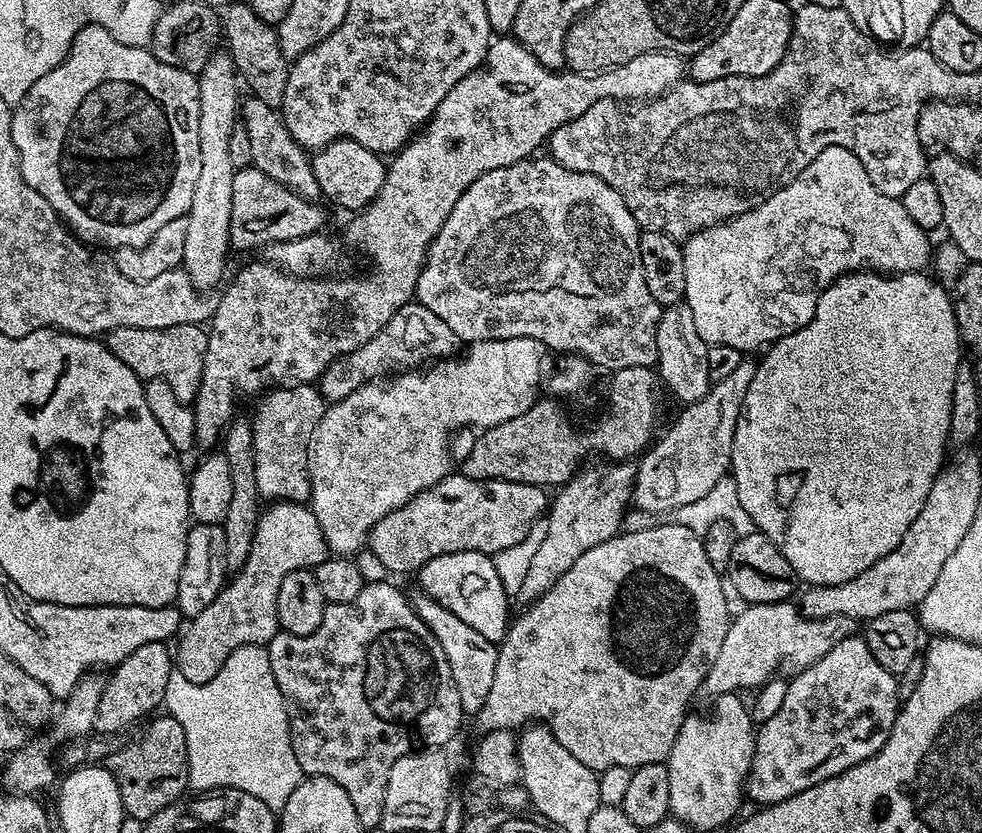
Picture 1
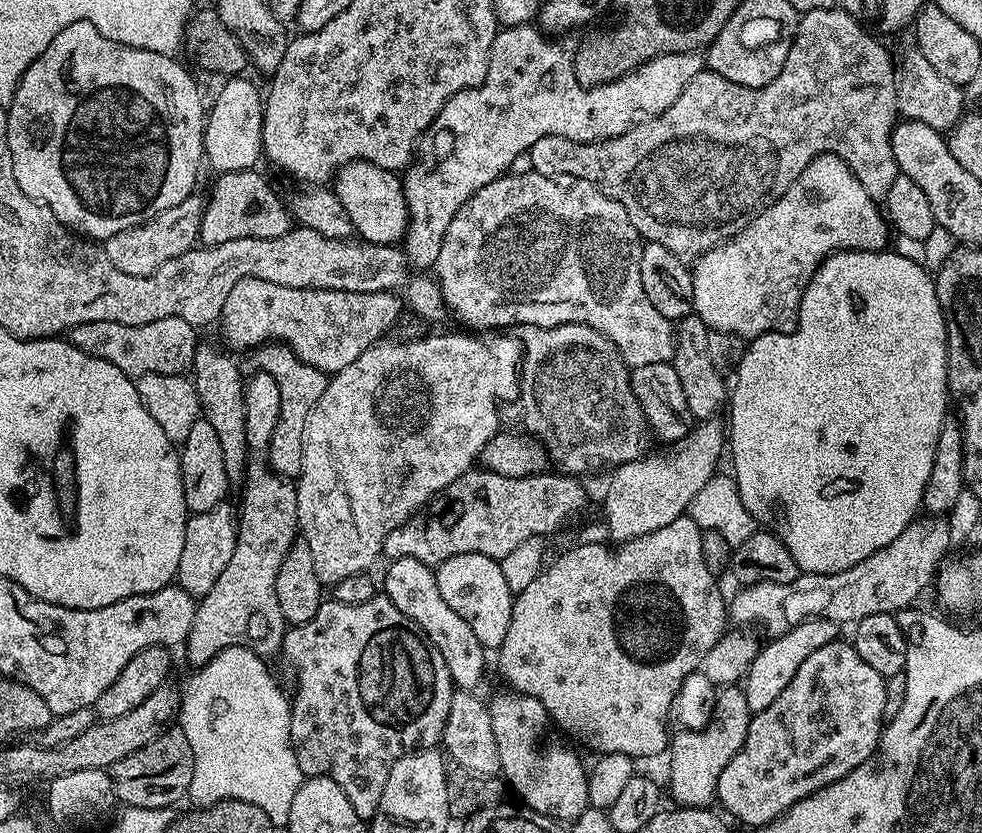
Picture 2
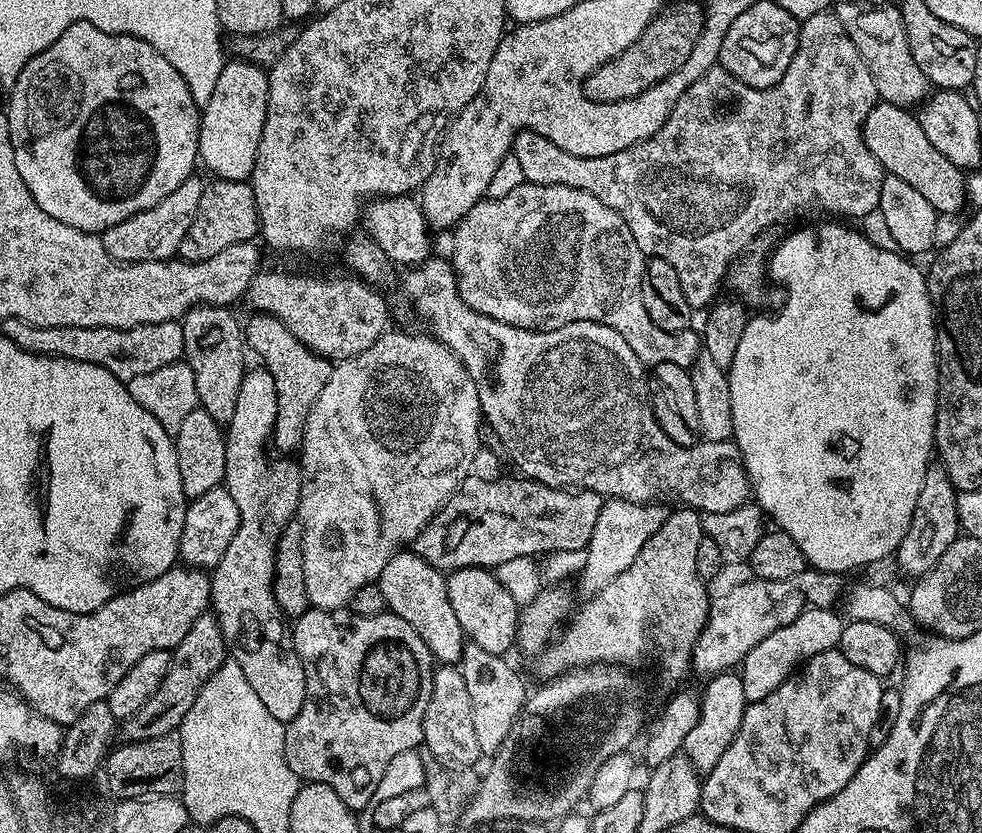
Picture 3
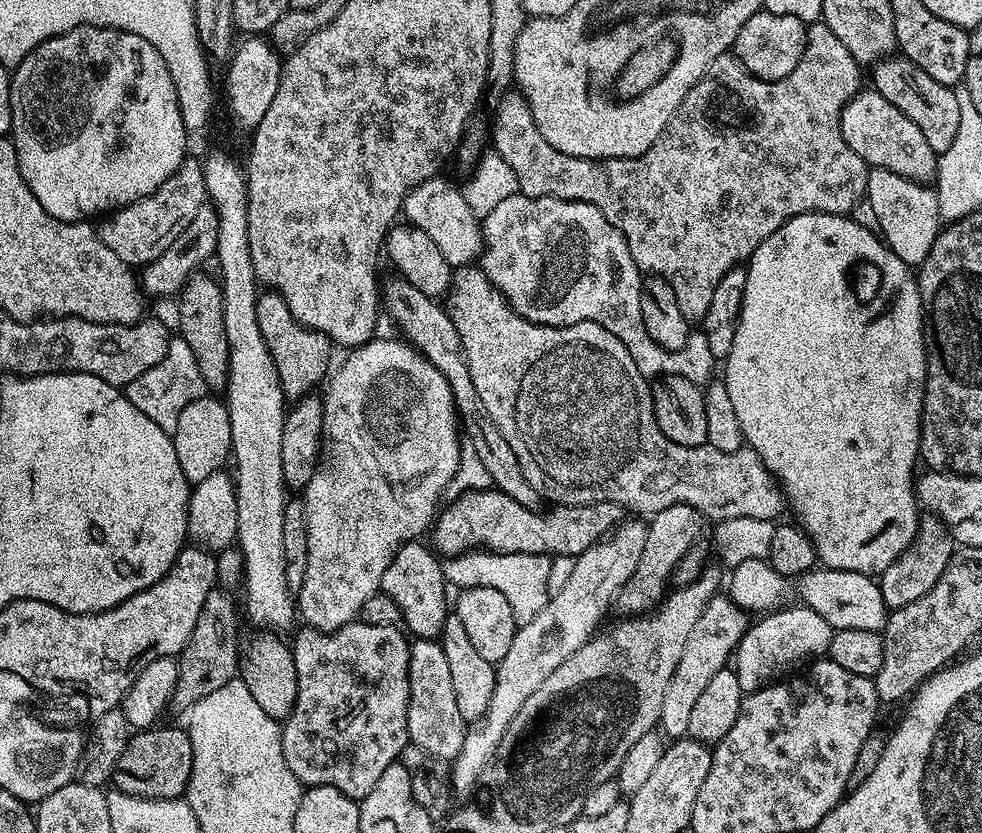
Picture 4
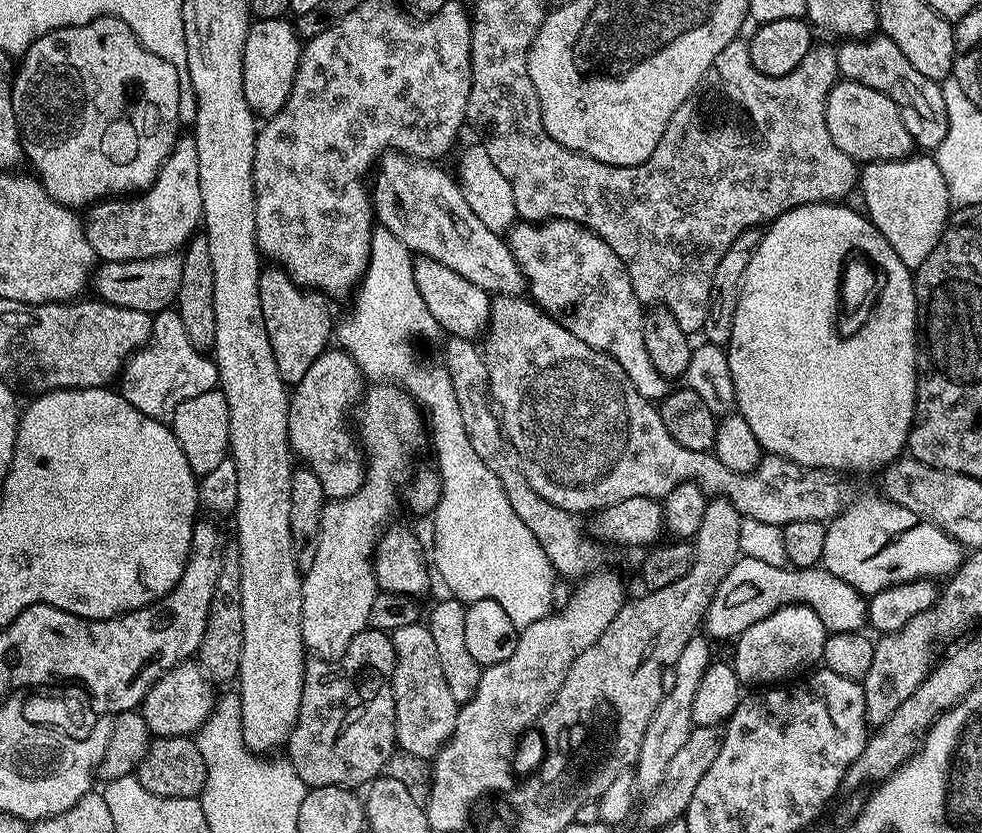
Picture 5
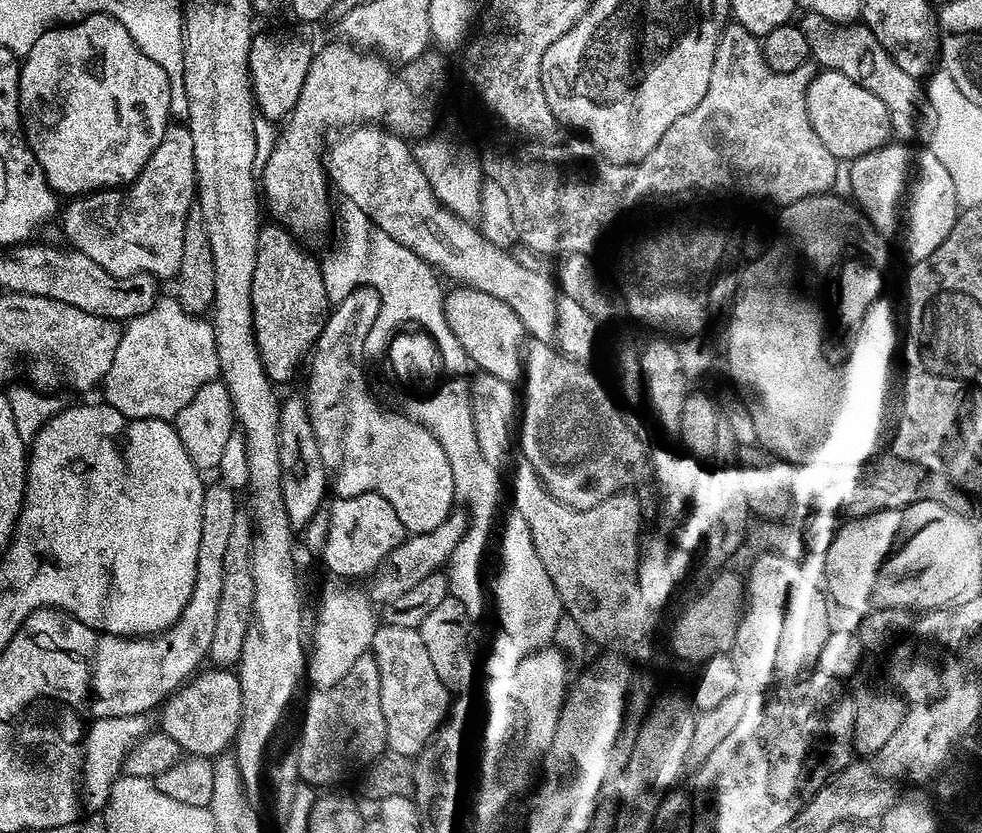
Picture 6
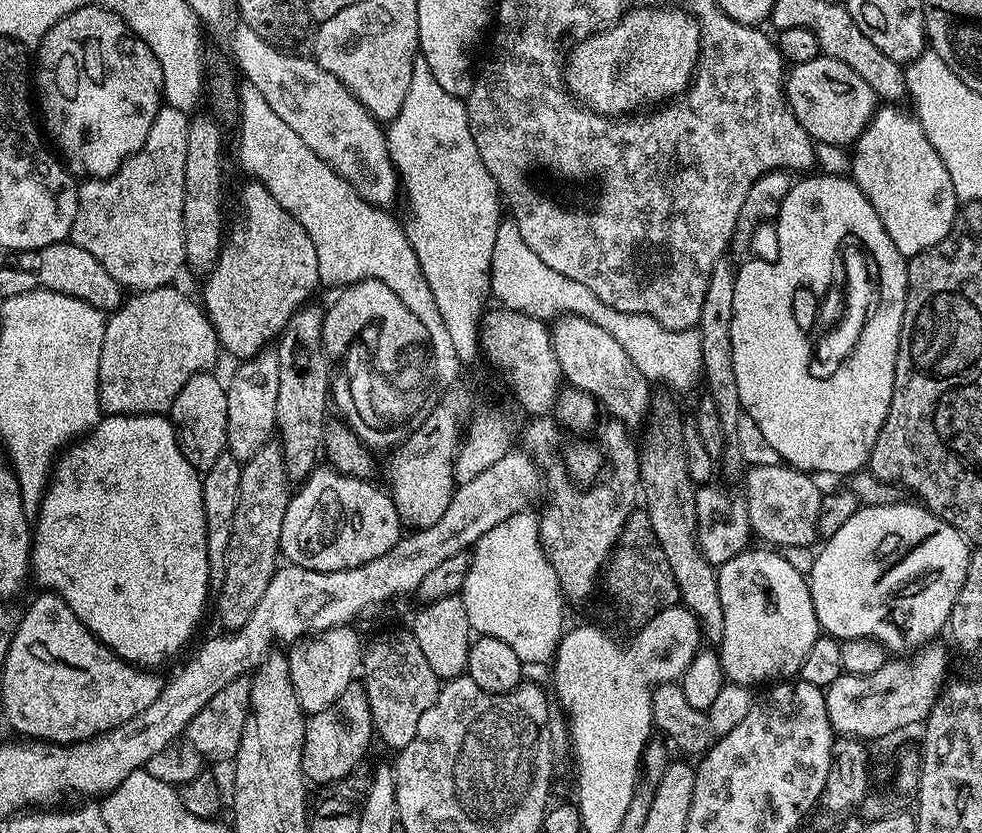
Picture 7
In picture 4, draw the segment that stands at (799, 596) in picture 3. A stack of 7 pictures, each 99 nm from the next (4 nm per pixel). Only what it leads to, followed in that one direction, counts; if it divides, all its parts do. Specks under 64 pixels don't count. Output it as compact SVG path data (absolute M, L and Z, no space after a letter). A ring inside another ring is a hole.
M717 594L704 608L700 619L695 623L686 647L682 649L682 658L678 658L678 666L668 680L666 698L662 698L659 727L668 738L680 738L685 735L690 726L690 713L696 699L702 695L702 690L710 683L710 678L718 674L729 663L735 653L741 638L749 627L747 613L733 603L731 597Z

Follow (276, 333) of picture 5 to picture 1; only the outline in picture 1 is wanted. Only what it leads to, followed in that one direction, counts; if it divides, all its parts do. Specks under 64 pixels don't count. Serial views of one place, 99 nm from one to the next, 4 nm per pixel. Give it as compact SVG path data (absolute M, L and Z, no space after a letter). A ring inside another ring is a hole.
M311 383L276 386L265 391L259 400L256 417L251 417L250 423L254 438L254 478L258 482L260 499L264 502L307 501L312 494L308 453L314 430L324 417L325 398L319 387Z

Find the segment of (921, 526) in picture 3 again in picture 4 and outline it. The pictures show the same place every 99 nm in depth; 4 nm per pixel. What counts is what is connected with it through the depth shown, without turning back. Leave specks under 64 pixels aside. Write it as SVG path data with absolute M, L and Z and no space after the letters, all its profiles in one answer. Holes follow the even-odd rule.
M921 515L920 526L916 530L916 539L913 540L912 547L905 550L890 566L886 566L884 572L879 573L878 583L887 608L905 608L910 606L910 602L918 602L922 594L930 594L938 578L942 578L942 570L946 570L953 551L954 541L947 526L937 516Z

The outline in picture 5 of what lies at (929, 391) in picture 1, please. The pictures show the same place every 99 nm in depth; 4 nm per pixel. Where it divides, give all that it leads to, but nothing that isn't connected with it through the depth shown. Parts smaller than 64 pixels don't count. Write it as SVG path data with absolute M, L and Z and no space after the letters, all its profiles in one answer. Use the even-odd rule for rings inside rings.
M844 202L803 204L767 225L762 242L752 251L750 266L746 266L738 310L734 314L734 330L726 346L730 374L734 378L736 408L746 426L750 426L752 440L765 453L785 456L795 464L805 464L808 468L831 468L841 474L872 472L875 468L883 470L893 460L900 459L916 413L916 286L913 273L904 265L902 258L894 254L890 242L882 238L867 215L846 205ZM869 262L884 268L884 292L880 292L880 308L876 308L876 316L872 316L872 320L868 320ZM876 494L872 496L864 504L864 518L861 520L844 520L845 518L837 518L829 523L825 530L825 550L822 561L822 566L830 574L834 574L834 578L840 578L842 582L846 582L850 586L854 586L854 590L863 592L865 597L869 597L875 594L875 592L881 592L886 590L890 586L895 584L911 584L913 582L924 582L929 578L936 578L932 576L942 576L942 578L948 578L960 567L962 563L962 545L953 537L949 536L948 533L943 532L941 528L935 528L929 520L923 520L918 514L910 513L908 516L908 528L888 528L888 524L892 524L892 507L895 506L893 500L885 500L883 495ZM870 526L880 527L880 536L868 536L868 528Z

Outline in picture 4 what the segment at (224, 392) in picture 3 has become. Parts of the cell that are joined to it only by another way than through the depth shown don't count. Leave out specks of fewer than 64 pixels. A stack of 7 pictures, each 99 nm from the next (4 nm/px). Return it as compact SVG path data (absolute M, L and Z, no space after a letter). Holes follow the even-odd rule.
M197 270L184 282L184 289L178 294L180 305L176 312L180 315L179 339L190 346L194 362L202 370L202 378L209 389L227 389L230 350L226 342L226 322L222 322L222 290L215 275L207 276L207 271Z

